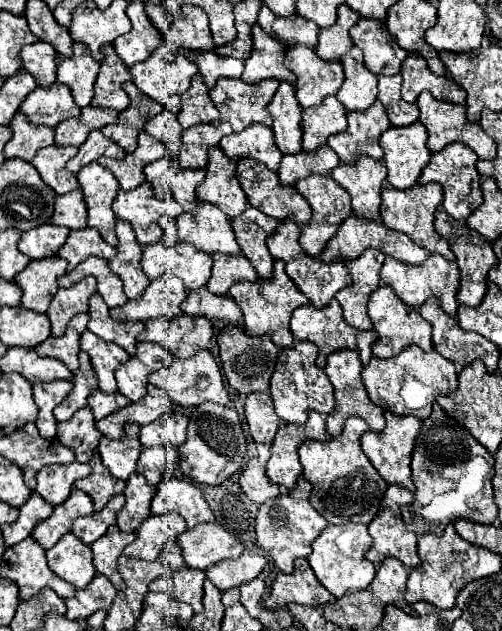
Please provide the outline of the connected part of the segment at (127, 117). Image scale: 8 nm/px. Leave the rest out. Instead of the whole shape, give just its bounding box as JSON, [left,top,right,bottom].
[102,82,162,154]

